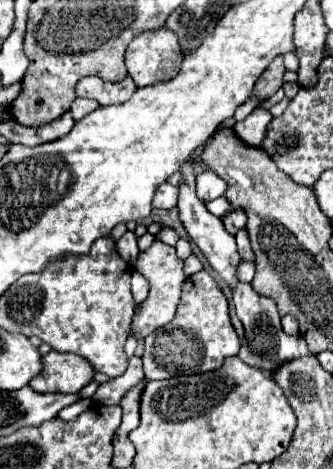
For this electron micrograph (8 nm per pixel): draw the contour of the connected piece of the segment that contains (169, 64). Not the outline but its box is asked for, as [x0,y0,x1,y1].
[126,27,182,87]

